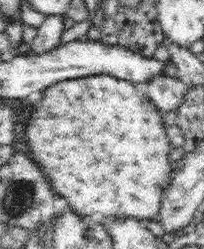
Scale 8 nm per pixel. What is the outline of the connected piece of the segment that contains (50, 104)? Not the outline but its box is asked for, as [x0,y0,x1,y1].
[25,74,176,222]

